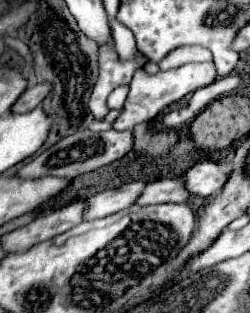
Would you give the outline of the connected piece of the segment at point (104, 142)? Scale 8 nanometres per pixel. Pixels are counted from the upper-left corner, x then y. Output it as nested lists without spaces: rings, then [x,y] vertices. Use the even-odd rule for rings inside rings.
[[[79,131],[73,135],[67,135],[63,139],[59,139],[53,147],[45,149],[41,155],[37,155],[33,161],[29,161],[27,165],[23,165],[17,171],[17,177],[23,179],[39,179],[39,177],[65,177],[65,179],[75,179],[83,173],[95,171],[99,167],[105,167],[117,159],[121,159],[125,153],[129,153],[133,149],[133,133],[131,131],[101,131],[101,133],[93,133],[93,131]]]

